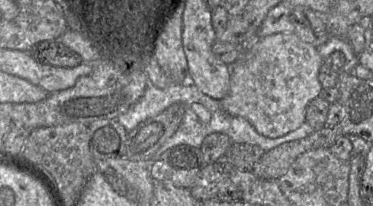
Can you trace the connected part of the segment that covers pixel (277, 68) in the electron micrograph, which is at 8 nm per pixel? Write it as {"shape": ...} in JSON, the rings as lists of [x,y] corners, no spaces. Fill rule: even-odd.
{"shape":[[[281,32],[256,38],[231,68],[229,93],[220,102],[222,109],[246,119],[268,138],[282,137],[304,122],[309,102],[320,96],[323,87],[319,71],[324,59],[317,47],[303,41],[295,32]]]}

